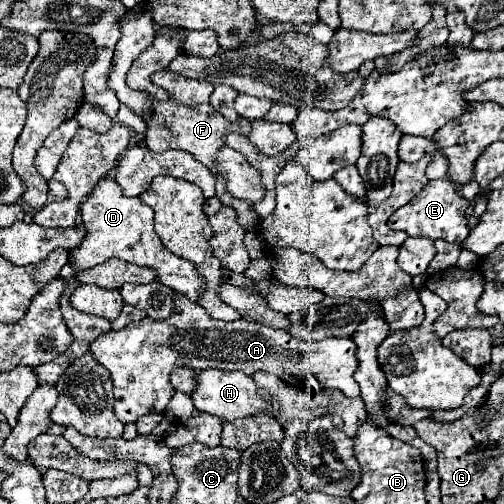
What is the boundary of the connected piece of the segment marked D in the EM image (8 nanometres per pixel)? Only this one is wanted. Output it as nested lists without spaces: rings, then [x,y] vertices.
[[[107,178],[99,180],[99,184],[93,188],[93,192],[87,196],[87,200],[81,206],[81,218],[83,218],[83,226],[87,228],[87,236],[69,256],[69,262],[75,266],[75,270],[93,268],[109,258],[119,258],[129,264],[147,266],[155,270],[157,280],[161,284],[187,296],[189,300],[199,302],[201,292],[205,288],[205,280],[195,268],[195,264],[175,256],[173,252],[163,248],[163,244],[159,244],[159,236],[155,236],[153,230],[151,208],[143,204],[139,198],[123,196],[115,180],[107,180]]]

